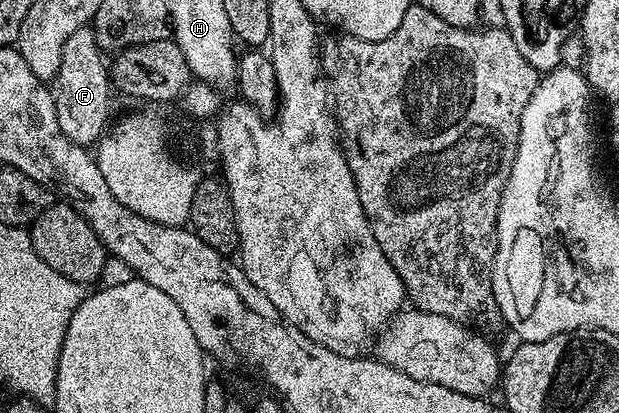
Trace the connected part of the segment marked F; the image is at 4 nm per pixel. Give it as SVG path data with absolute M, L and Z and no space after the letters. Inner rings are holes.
M94 26L77 29L77 33L72 33L69 41L65 41L57 86L55 108L61 121L61 133L78 147L90 148L98 144L109 127L107 114L111 111L113 84L105 52L97 45Z

